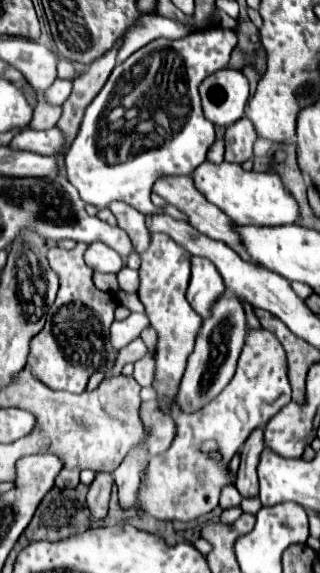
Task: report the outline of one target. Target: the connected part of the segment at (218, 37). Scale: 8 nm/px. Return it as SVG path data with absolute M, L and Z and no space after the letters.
M220 26L194 32L182 40L152 40L138 52L134 52L128 60L118 64L100 94L86 108L82 126L72 146L66 152L66 176L78 188L84 202L104 208L112 200L120 200L132 204L146 216L168 214L176 220L188 222L176 207L166 204L163 207L154 206L150 202L150 190L160 176L178 176L190 174L206 160L208 148L214 144L214 124L204 116L198 86L212 72L226 68L230 54L237 46L238 38L234 31Z

